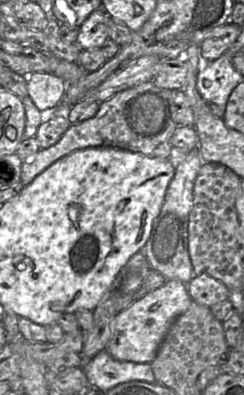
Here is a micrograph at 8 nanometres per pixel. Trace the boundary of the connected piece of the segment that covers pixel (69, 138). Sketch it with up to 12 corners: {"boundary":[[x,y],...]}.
{"boundary":[[152,81],[22,163],[20,183],[68,154],[116,148],[170,159],[174,91]]}

